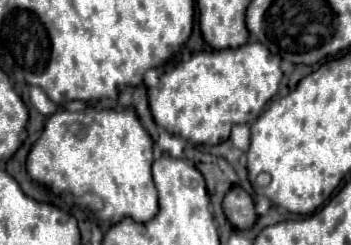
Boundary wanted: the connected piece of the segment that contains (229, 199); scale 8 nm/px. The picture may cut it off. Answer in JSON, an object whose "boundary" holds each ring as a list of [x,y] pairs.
{"boundary":[[[238,185],[226,193],[222,207],[224,207],[228,221],[238,229],[250,229],[258,217],[254,211],[252,197]]]}

